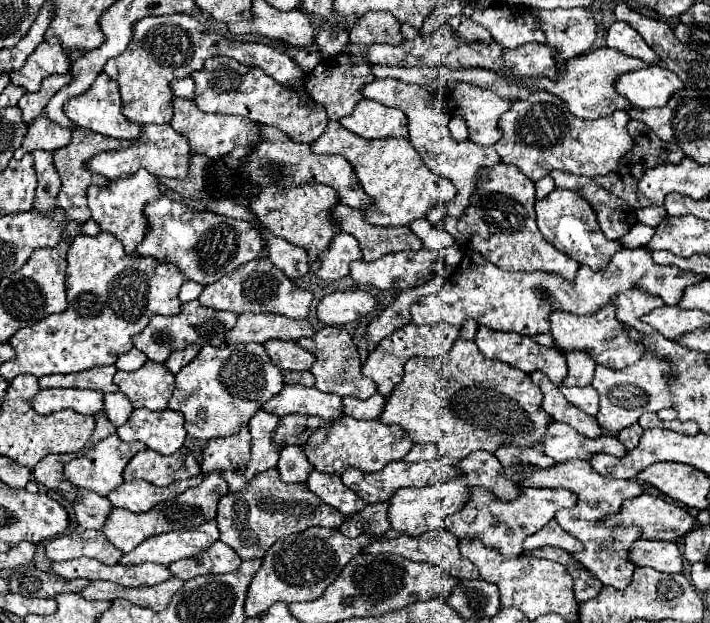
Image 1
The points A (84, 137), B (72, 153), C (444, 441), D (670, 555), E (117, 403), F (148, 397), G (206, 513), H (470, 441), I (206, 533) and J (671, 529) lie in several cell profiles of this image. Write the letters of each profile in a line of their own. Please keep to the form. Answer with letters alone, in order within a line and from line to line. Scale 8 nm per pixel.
A B
C H
D
E
F
G
I
J

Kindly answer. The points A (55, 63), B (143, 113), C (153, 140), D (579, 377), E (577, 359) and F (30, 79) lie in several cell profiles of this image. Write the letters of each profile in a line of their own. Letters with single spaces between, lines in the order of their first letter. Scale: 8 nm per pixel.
A F
B
C
D E

